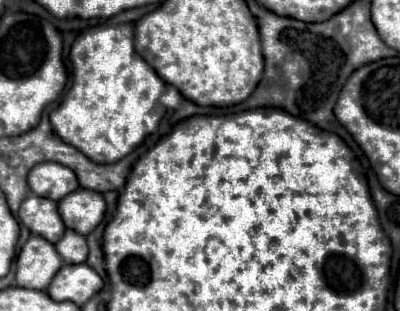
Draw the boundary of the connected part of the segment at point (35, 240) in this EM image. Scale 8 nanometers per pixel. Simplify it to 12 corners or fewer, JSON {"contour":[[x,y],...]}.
{"contour":[[32,234],[16,260],[16,284],[46,290],[62,258]]}

